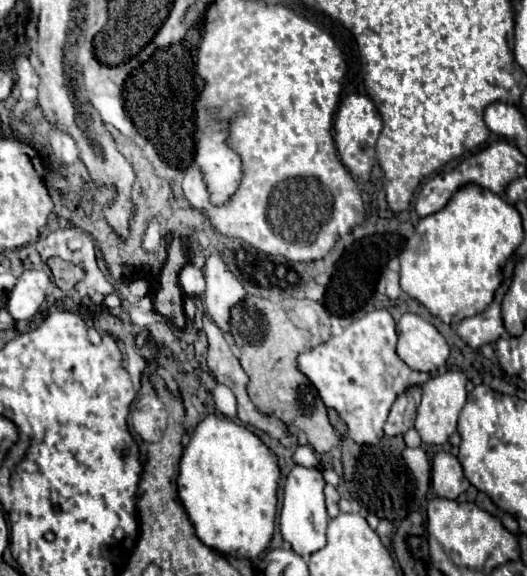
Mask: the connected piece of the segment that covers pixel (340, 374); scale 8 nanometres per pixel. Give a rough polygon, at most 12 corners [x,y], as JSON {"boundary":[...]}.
{"boundary":[[372,310],[298,358],[356,444],[378,444],[390,406],[426,374],[396,354]]}

